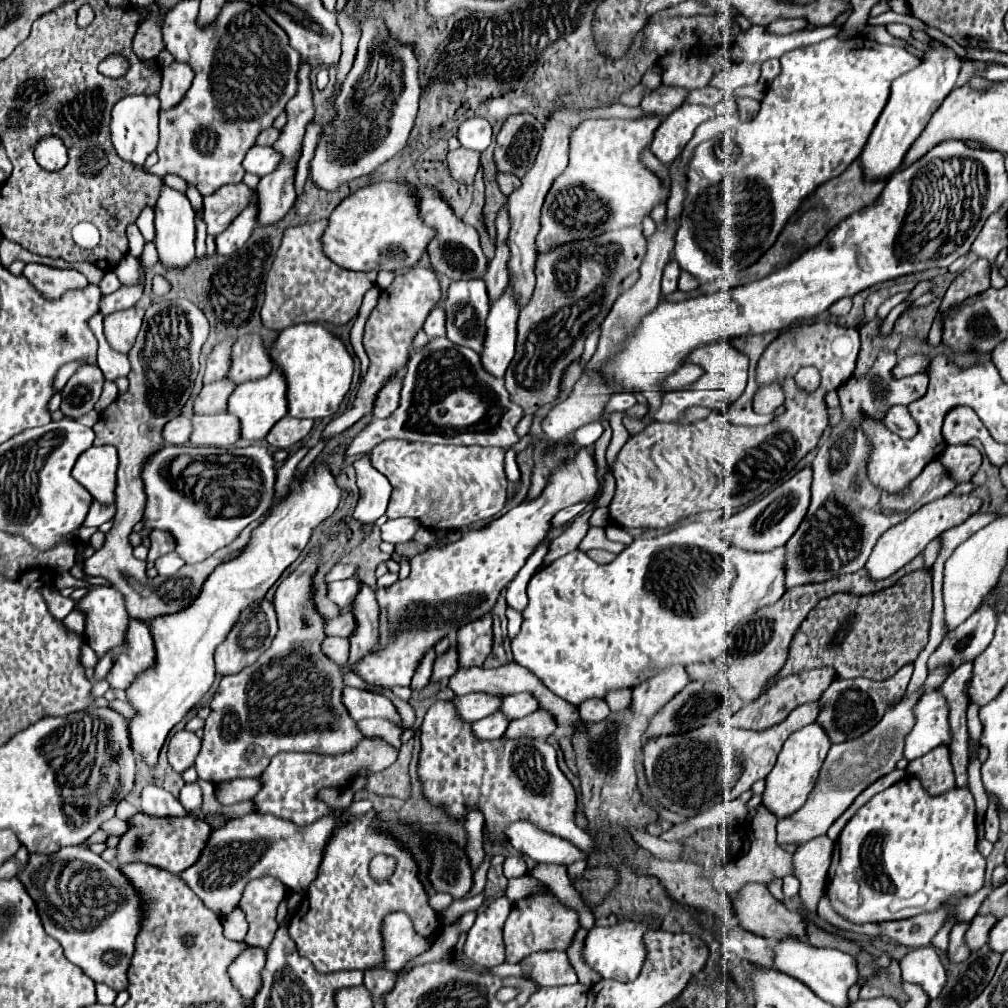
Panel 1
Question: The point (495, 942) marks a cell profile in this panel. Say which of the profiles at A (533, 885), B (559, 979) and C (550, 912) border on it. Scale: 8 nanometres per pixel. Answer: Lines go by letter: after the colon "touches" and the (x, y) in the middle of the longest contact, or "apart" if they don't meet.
A: touches (508, 899)
B: touches (495, 965)
C: touches (502, 933)

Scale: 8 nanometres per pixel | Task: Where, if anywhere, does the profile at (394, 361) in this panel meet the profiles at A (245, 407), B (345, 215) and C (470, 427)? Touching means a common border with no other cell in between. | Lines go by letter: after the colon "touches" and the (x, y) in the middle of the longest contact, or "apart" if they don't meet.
A: apart
B: touches (405, 269)
C: touches (407, 360)

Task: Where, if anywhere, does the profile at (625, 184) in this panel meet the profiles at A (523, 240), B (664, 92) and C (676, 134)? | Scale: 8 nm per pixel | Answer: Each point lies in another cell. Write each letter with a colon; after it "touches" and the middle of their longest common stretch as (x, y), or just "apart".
A: touches (567, 165)
B: touches (654, 114)
C: touches (654, 132)

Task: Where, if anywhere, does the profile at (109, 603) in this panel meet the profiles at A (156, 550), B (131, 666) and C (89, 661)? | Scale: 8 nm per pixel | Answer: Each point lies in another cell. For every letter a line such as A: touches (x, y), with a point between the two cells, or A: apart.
A: apart
B: touches (124, 631)
C: touches (92, 649)

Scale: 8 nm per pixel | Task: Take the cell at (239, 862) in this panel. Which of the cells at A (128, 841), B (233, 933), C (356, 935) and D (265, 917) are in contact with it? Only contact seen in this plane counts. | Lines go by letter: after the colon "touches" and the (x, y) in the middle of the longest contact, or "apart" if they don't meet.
A: touches (199, 853)
B: touches (230, 912)
C: touches (321, 856)
D: touches (261, 877)

